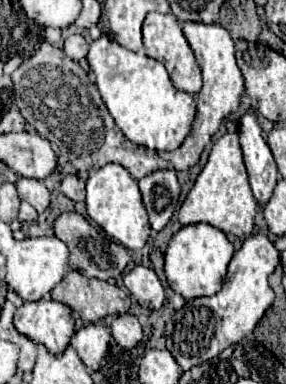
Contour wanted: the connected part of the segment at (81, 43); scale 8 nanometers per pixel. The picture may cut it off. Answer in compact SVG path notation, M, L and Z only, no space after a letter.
M70 34L64 40L64 54L70 56L72 60L82 60L88 52L88 44L80 34Z

